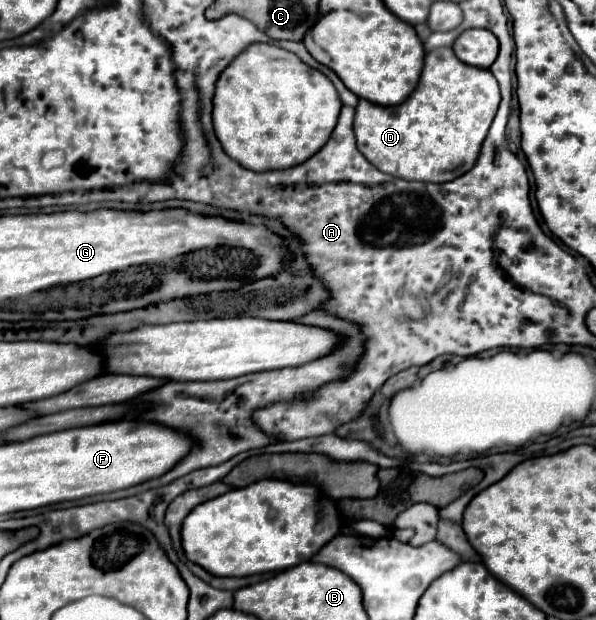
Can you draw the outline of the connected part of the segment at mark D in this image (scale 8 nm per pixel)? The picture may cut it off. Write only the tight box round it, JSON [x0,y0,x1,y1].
[353,47,499,183]

